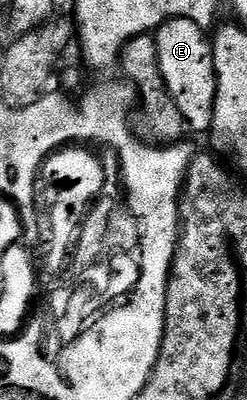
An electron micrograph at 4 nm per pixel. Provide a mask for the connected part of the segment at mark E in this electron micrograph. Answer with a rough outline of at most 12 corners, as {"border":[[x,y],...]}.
{"border":[[179,16],[155,29],[158,66],[189,129],[211,133],[209,33]]}

